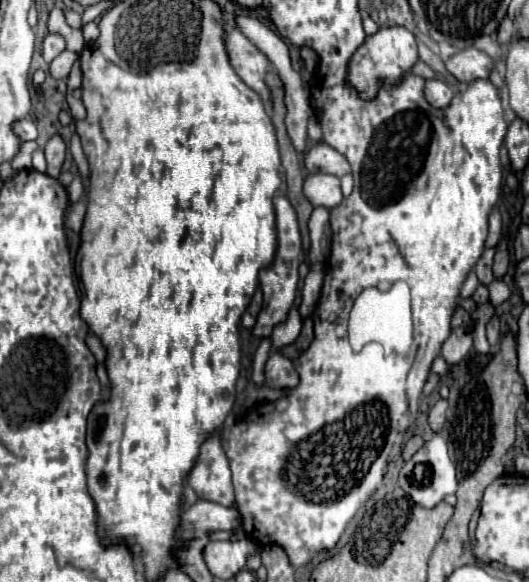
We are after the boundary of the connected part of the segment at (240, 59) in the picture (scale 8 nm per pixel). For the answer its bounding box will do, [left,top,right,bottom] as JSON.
[224,30,270,102]

